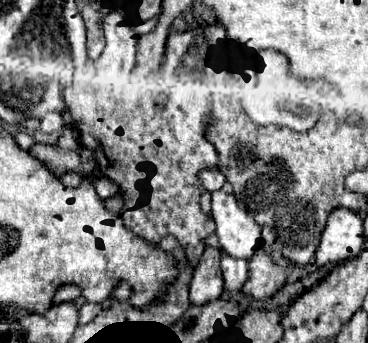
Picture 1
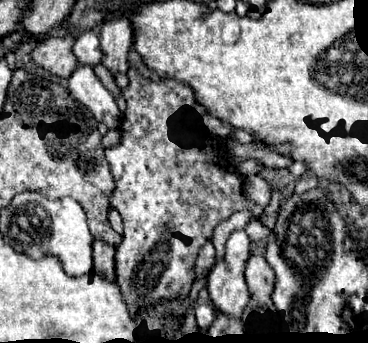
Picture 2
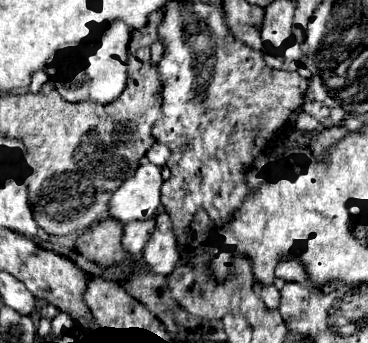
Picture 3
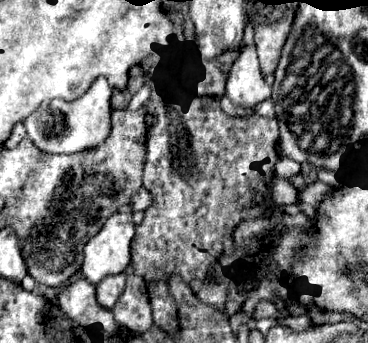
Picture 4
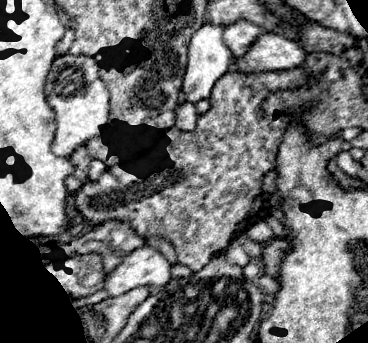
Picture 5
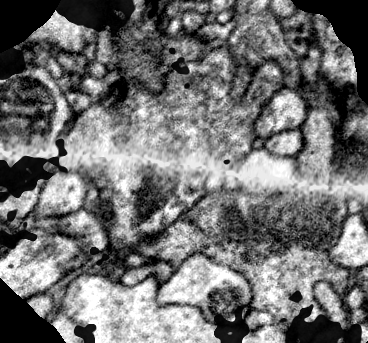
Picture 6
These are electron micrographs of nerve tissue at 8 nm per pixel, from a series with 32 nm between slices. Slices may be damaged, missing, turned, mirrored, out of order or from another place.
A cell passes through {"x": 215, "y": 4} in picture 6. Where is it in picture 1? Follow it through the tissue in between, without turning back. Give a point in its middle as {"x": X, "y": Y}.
{"x": 88, "y": 312}

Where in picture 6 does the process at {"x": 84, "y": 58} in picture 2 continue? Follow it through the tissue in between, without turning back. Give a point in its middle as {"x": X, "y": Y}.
{"x": 286, "y": 141}

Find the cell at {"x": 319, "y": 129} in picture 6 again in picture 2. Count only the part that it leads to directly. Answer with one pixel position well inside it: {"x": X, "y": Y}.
{"x": 56, "y": 53}

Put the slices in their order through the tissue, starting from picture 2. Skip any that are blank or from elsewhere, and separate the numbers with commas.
2, 1, 3, 5, 4, 6

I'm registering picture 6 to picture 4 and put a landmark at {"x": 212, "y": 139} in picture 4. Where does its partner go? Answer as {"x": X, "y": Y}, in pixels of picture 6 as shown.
{"x": 123, "y": 179}

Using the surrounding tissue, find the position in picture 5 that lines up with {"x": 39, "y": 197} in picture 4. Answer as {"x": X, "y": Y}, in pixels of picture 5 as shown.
{"x": 132, "y": 29}

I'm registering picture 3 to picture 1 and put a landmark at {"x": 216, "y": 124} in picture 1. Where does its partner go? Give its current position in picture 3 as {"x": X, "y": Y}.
{"x": 146, "y": 102}

